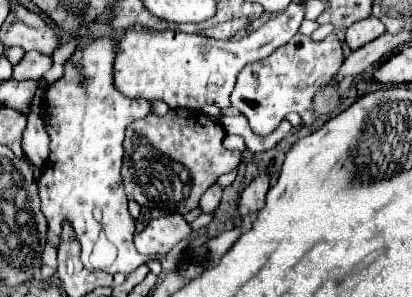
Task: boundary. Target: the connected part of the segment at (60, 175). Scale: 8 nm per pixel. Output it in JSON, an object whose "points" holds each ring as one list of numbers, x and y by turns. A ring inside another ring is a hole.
{"points":[[108,37,96,39,84,51,76,51,72,59,66,61,64,65,64,77,48,87,46,91,48,107,44,107,44,125,50,135,50,157,48,157,46,171,38,181,38,189,40,189,42,213,48,219,48,243,58,245,62,223,70,221,82,245,82,263,86,265,86,269,106,271,110,275,114,273,128,275,149,260,158,262,161,260,160,257,138,253,132,243,134,217,128,213,128,199,120,175,122,157,124,157,122,141,124,141,126,127,132,121,150,115,152,105,150,101,130,101,128,97,122,97,122,93,114,89,112,61,114,61,114,41]]}

